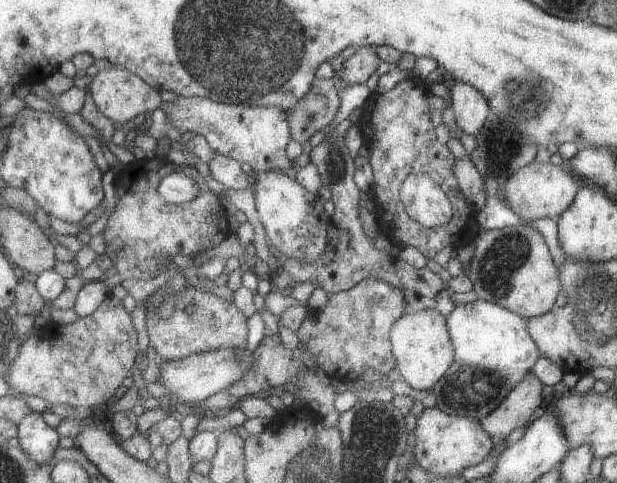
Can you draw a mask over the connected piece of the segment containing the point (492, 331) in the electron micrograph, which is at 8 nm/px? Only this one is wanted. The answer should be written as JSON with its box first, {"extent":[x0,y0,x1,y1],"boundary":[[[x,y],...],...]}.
{"extent":[431,298,539,420],"boundary":[[[477,298],[466,303],[457,303],[445,317],[445,323],[454,349],[453,360],[446,373],[440,377],[431,390],[435,395],[435,406],[448,415],[470,417],[480,420],[486,417],[514,389],[514,385],[532,371],[539,358],[539,351],[524,325],[526,318],[512,313],[489,301]]]}

